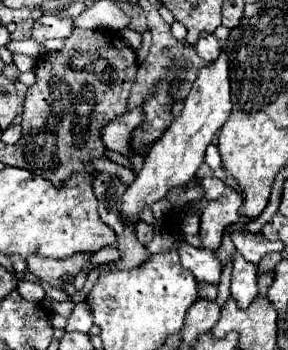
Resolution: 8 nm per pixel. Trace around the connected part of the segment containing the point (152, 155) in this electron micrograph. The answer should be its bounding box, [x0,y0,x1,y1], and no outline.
[120,50,232,222]

